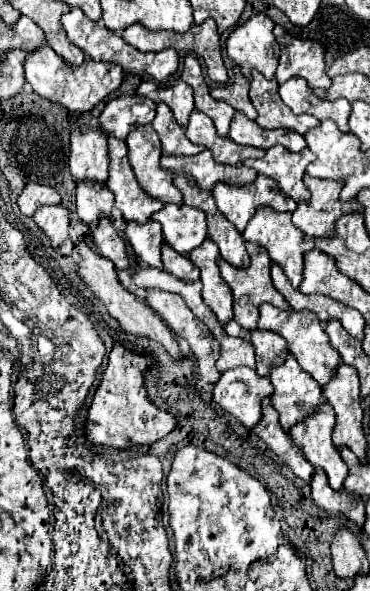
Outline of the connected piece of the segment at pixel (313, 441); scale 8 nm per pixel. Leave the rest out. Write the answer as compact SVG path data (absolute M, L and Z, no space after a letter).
M326 402L318 406L310 416L294 424L294 428L290 428L290 436L294 444L302 448L310 464L324 468L330 486L338 490L342 488L348 466L342 460L336 446L332 444L332 428L334 428L334 412Z

